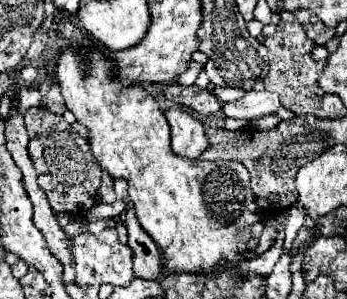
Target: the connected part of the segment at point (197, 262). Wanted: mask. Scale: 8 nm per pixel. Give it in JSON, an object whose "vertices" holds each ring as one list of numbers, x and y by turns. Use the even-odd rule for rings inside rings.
{"vertices":[[84,44,88,50,90,50,90,58,92,58,92,74,90,76,82,76,82,68,84,64,78,62,78,54,76,52,62,52,62,60,58,62,58,72,56,72,56,78,58,78,58,84,62,88,62,96,66,100,66,108,74,114,74,118,88,128,90,132,90,138,88,138,88,144,90,144,90,150,94,154,94,158,98,160,100,168,106,170,112,178,124,178,128,182,128,188,130,188,130,198,134,202,134,212,136,212,136,218,140,222,140,226,150,234,150,238,158,244,162,256,164,256,164,264,166,264,166,272,190,272,190,274,206,274,206,276,212,276,212,274,218,274,214,272,214,266,216,262,220,262,222,258,226,258,228,262,232,264,238,264,242,262,244,258,240,256,240,250,246,248,248,240,250,240,250,228,252,224,260,222,262,214,258,212,258,204,254,204,254,196,252,196,252,188,250,188,250,176,248,176,248,170,240,164,240,162,206,162,206,160,188,160,188,158,182,158,182,156,176,156,170,148,170,126,168,126,168,120,164,116,164,112,160,110,158,102,150,96,150,102,144,102,146,100,146,90,144,88,122,88,122,84,118,84,118,80,110,80,110,60,106,60,106,56,102,56,102,52,98,50,92,50,88,44]]}

